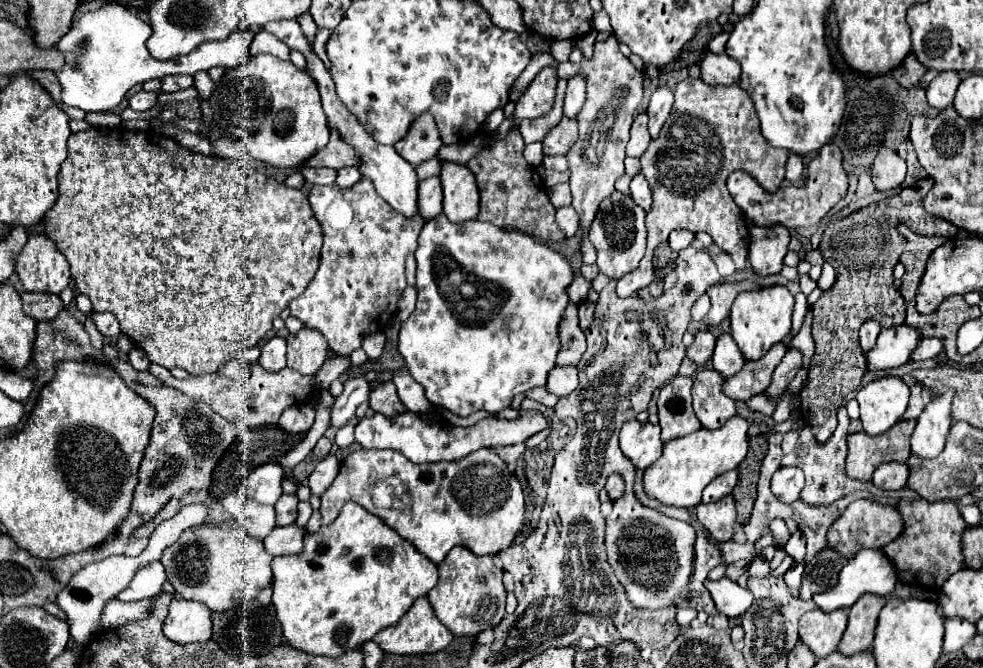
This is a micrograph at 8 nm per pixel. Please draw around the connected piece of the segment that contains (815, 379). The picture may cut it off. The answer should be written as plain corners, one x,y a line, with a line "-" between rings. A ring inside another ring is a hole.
933,178
917,180
909,188
901,188
891,198
869,204
839,222
831,222
821,238
819,252
825,262
835,266
837,282
827,290
813,308
813,340
815,354
809,366
809,378
801,390
801,418
811,426
813,436
825,442
837,426
837,408
841,400
861,386
861,376
867,372
867,358
859,344
859,328
867,320
903,322
905,300
893,284
893,268
903,252
903,236
895,230
897,224
913,220
913,230
921,236
957,236
957,228
945,220
925,216
921,208
923,196
933,188

